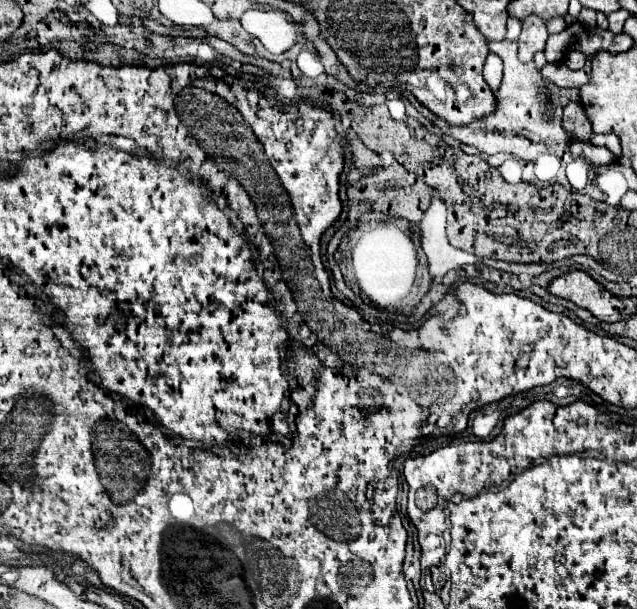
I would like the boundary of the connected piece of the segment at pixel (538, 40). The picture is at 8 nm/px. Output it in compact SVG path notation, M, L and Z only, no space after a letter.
M529 16L523 20L523 32L519 36L519 60L533 60L533 56L543 50L547 36L549 32L545 28L545 22L539 20L539 16Z

